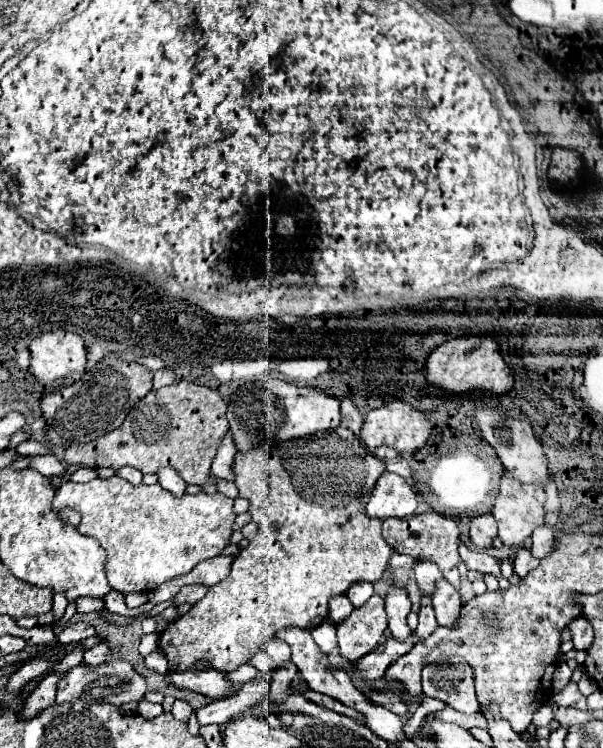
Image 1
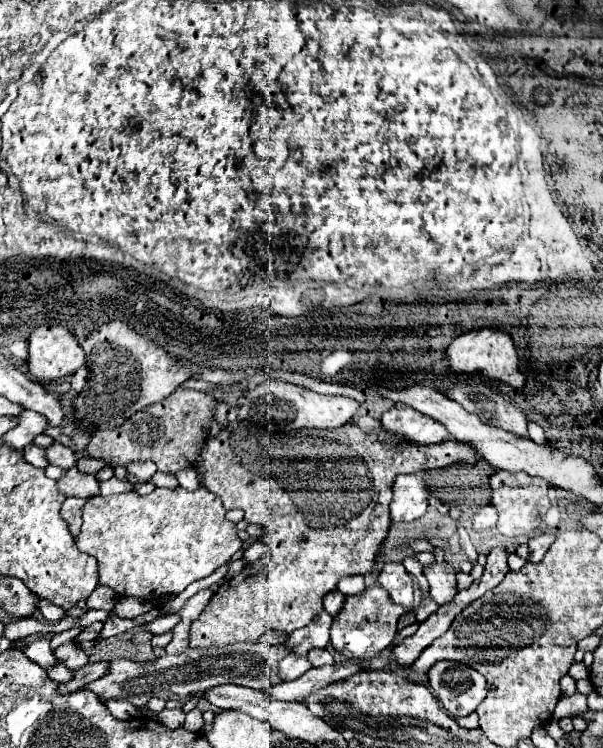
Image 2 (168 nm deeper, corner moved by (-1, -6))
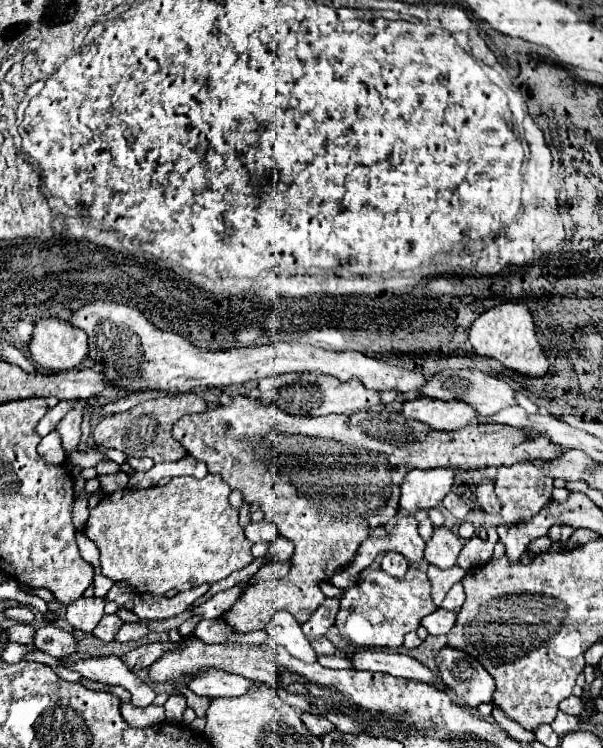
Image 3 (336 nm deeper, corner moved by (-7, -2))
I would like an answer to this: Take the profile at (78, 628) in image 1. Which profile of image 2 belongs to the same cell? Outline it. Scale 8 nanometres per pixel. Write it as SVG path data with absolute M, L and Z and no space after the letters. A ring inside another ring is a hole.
M92 623L90 627L86 627L86 629L74 639L74 643L82 643L82 641L92 641L92 639L96 639L98 633L100 633L100 629L102 629L102 623Z

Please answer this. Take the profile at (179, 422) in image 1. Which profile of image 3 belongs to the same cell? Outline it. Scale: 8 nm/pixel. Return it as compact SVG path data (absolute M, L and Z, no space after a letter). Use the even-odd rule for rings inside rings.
M184 393L184 395L176 395L176 397L168 395L168 397L144 401L136 407L128 409L126 413L116 413L116 415L104 417L94 427L92 439L96 445L108 447L108 449L118 449L118 451L126 453L128 457L150 457L150 459L154 459L154 463L178 461L188 453L184 451L184 447L180 443L176 443L176 439L172 439L170 429L180 417L184 417L188 413L200 413L200 411L206 411L206 401L194 393Z

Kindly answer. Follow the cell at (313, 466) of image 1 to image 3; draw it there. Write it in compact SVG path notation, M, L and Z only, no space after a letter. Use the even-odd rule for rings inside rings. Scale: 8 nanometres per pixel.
M236 395L232 397L232 403L230 405L218 405L218 409L206 409L202 413L194 413L194 415L184 415L180 421L174 423L172 427L172 437L184 445L184 449L198 461L206 463L208 465L208 473L218 473L224 477L224 481L232 487L232 489L240 489L244 499L248 503L260 503L260 509L264 511L264 517L270 519L272 523L276 523L278 531L288 537L296 549L294 549L294 555L292 555L292 567L290 567L290 573L282 579L270 579L270 581L264 581L264 583L258 583L258 585L252 585L248 587L240 599L236 601L236 605L224 613L224 621L234 629L234 631L254 631L256 629L256 623L264 623L268 621L276 611L284 609L284 611L290 611L298 623L306 623L308 617L318 609L318 605L322 605L324 601L324 593L318 589L318 583L324 581L324 579L330 579L334 573L338 573L340 569L344 569L358 545L370 535L372 529L376 527L382 527L386 521L390 521L396 511L398 511L398 495L400 495L400 483L404 479L404 475L412 469L436 469L436 467L452 467L452 469L484 469L484 467L500 467L500 465L514 465L514 463L522 463L522 461L534 461L534 459L556 459L558 455L564 453L564 447L560 445L554 445L546 435L540 435L536 431L528 431L528 429L518 429L518 427L510 427L510 425L480 425L480 423L470 423L462 429L456 429L456 431L432 431L432 427L420 423L420 421L414 421L414 419L406 419L402 413L378 413L378 411L360 411L360 413L354 413L354 415L326 415L326 417L302 417L302 415L288 415L286 411L282 411L276 403L270 403L270 405L264 405L260 403L258 399L250 399L250 397L244 397L244 395Z

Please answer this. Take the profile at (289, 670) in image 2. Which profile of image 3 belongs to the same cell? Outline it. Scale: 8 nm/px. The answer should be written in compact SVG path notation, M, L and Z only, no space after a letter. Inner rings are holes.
M276 611L268 625L264 625L266 641L270 645L280 645L290 655L302 659L304 663L314 663L317 659L316 651L312 651L308 639L302 633L300 623L288 611Z

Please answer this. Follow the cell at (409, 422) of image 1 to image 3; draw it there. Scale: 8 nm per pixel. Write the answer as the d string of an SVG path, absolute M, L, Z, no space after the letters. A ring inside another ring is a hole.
M420 397L414 401L406 401L402 413L406 417L430 425L436 431L456 431L460 427L466 427L478 417L478 411L466 401L458 399L442 401L434 397Z

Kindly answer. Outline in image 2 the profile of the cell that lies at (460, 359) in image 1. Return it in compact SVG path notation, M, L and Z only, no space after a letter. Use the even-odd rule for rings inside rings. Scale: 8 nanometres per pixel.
M490 329L468 331L450 343L450 347L446 349L446 359L450 361L450 369L454 373L478 373L480 371L484 377L502 381L514 389L520 389L524 385L524 375L518 369L518 355L516 355L514 343L506 333L490 331Z

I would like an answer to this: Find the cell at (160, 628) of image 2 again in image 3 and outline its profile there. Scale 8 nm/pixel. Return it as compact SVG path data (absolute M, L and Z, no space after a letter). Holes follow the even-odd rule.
M236 585L236 587L230 587L226 591L220 591L216 593L212 599L208 599L206 603L202 603L200 607L196 607L196 615L204 615L206 619L218 619L222 617L226 611L232 609L232 605L238 601L238 597L244 593L248 585Z

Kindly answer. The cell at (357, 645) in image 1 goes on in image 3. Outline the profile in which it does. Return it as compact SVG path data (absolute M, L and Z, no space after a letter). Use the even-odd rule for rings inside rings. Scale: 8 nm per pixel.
M410 567L404 577L390 577L382 569L376 569L362 577L358 585L344 591L336 627L356 647L400 647L404 635L416 631L432 611L436 611L436 605L430 595L430 579L424 571Z

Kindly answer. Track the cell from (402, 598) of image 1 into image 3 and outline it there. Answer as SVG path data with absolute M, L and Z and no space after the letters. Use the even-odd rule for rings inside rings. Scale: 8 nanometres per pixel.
M388 551L382 557L382 569L392 577L402 577L408 571L408 561L398 551Z

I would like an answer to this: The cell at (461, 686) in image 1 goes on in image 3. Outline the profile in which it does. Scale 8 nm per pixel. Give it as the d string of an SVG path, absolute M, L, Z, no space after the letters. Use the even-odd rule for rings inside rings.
M444 647L436 653L436 667L442 681L456 693L458 701L466 707L478 707L492 701L496 689L494 677L468 653Z

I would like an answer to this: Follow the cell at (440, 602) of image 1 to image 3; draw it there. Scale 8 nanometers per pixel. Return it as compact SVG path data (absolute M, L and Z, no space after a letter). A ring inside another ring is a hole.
M434 527L432 537L426 541L426 549L424 549L424 559L440 569L452 567L456 565L458 553L462 549L462 539L458 535L454 535L448 527Z

